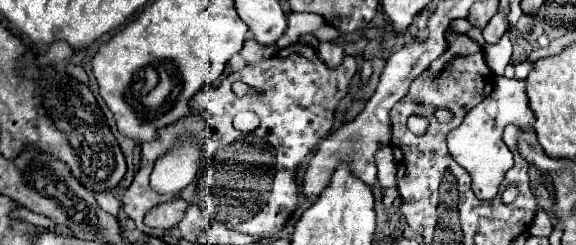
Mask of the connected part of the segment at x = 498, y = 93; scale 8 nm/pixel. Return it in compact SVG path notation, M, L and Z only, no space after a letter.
M497 77L491 97L485 97L481 105L473 107L465 115L463 123L447 135L449 153L461 167L465 167L471 173L473 193L477 193L477 197L481 199L493 199L497 195L499 183L503 181L503 173L509 169L509 165L513 165L513 153L503 141L503 129L507 125L517 125L521 129L533 129L535 115L527 105L525 81Z

